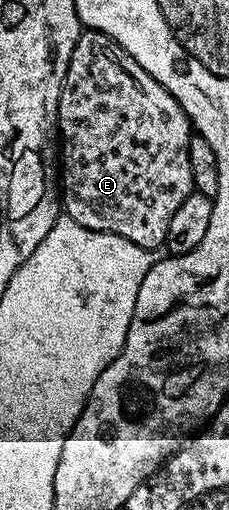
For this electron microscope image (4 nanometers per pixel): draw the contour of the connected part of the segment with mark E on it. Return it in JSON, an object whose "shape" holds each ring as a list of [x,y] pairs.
{"shape":[[[84,29],[78,43],[74,43],[74,51],[70,55],[70,67],[66,67],[66,79],[62,83],[62,91],[58,99],[56,123],[59,144],[60,141],[64,144],[64,150],[59,150],[58,153],[59,160],[62,162],[63,212],[78,223],[82,223],[82,227],[87,229],[122,235],[122,239],[130,239],[130,243],[138,243],[138,247],[159,250],[166,239],[166,231],[170,228],[170,219],[174,219],[174,211],[178,211],[178,207],[182,207],[182,202],[194,192],[190,175],[190,139],[194,136],[194,130],[188,121],[186,111],[182,111],[178,99],[174,99],[174,95],[170,95],[170,91],[166,91],[166,87],[162,87],[158,79],[142,71],[142,67],[138,67],[138,63],[134,63],[132,56],[117,41],[110,39],[110,35],[97,29]]]}

